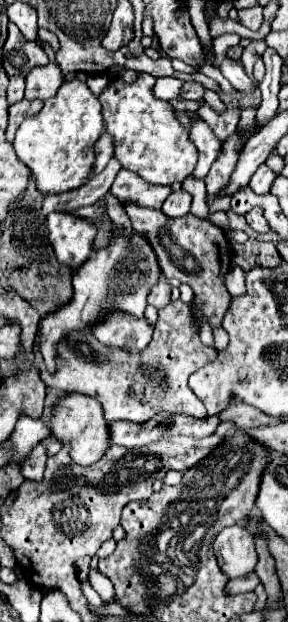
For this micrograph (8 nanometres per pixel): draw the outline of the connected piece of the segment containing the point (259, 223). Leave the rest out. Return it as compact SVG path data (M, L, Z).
M252 207L244 217L246 217L246 223L248 223L254 231L258 231L258 233L268 233L268 231L270 231L270 229L268 229L268 221L264 219L260 207Z

